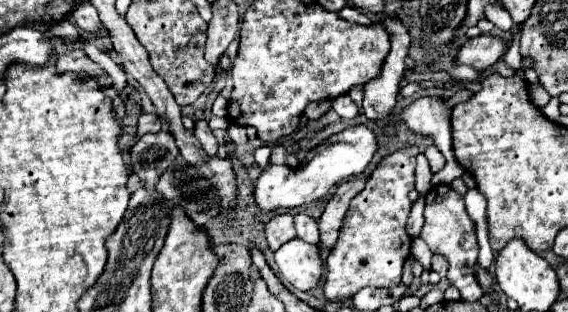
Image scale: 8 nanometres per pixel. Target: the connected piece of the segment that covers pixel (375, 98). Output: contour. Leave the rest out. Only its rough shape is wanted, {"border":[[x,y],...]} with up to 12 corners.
{"border":[[387,16],[391,50],[381,74],[363,84],[363,112],[387,122],[403,80],[407,28]]}

